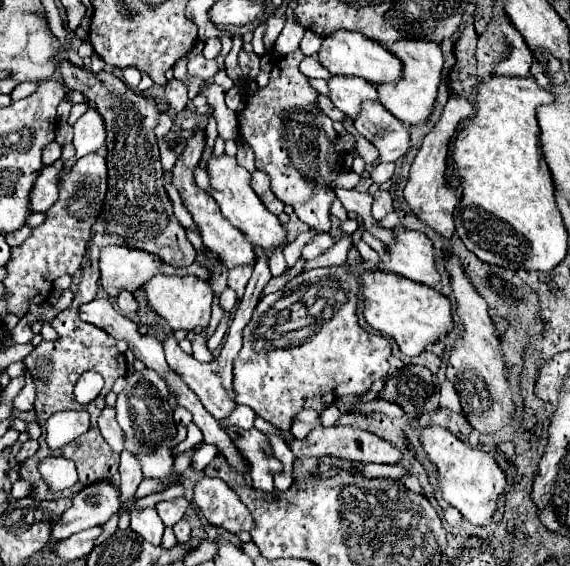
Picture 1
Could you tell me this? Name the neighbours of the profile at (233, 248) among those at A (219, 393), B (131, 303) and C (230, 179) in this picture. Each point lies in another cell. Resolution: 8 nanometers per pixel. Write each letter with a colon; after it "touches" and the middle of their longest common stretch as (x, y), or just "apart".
A: touches (256, 255)
B: apart
C: touches (229, 220)

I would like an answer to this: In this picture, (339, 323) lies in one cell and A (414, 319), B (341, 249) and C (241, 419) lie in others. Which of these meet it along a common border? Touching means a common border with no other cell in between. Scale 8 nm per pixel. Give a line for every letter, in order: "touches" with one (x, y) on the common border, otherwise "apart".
A: touches (362, 287)
B: touches (333, 264)
C: touches (249, 407)

